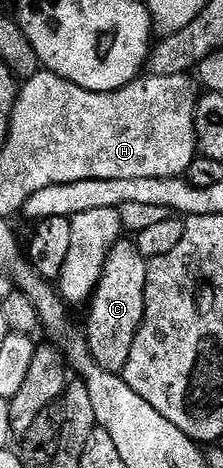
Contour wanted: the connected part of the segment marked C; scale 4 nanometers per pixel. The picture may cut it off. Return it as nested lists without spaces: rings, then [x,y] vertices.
[[[120,240],[105,260],[105,270],[91,297],[87,310],[87,331],[85,337],[93,360],[101,368],[122,375],[125,360],[129,360],[129,348],[139,331],[145,312],[145,280],[148,259],[141,256],[138,241]]]

